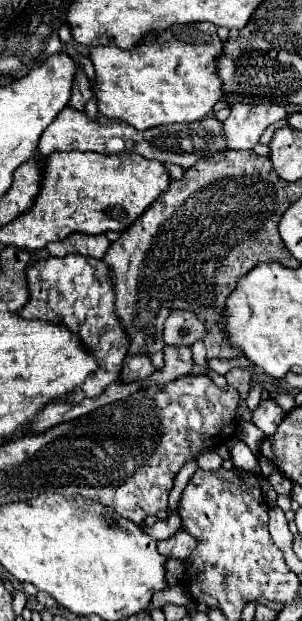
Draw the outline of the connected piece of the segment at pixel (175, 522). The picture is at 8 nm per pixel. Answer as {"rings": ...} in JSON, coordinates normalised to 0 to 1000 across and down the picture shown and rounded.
{"rings":[[[566,821],[566,824],[560,824],[560,831],[553,831],[546,837],[520,837],[500,850],[474,847],[474,853],[480,853],[493,863],[507,863],[513,870],[560,866],[560,863],[573,863],[593,850],[599,850],[599,834],[586,831],[586,824],[579,824],[579,821]]]}

